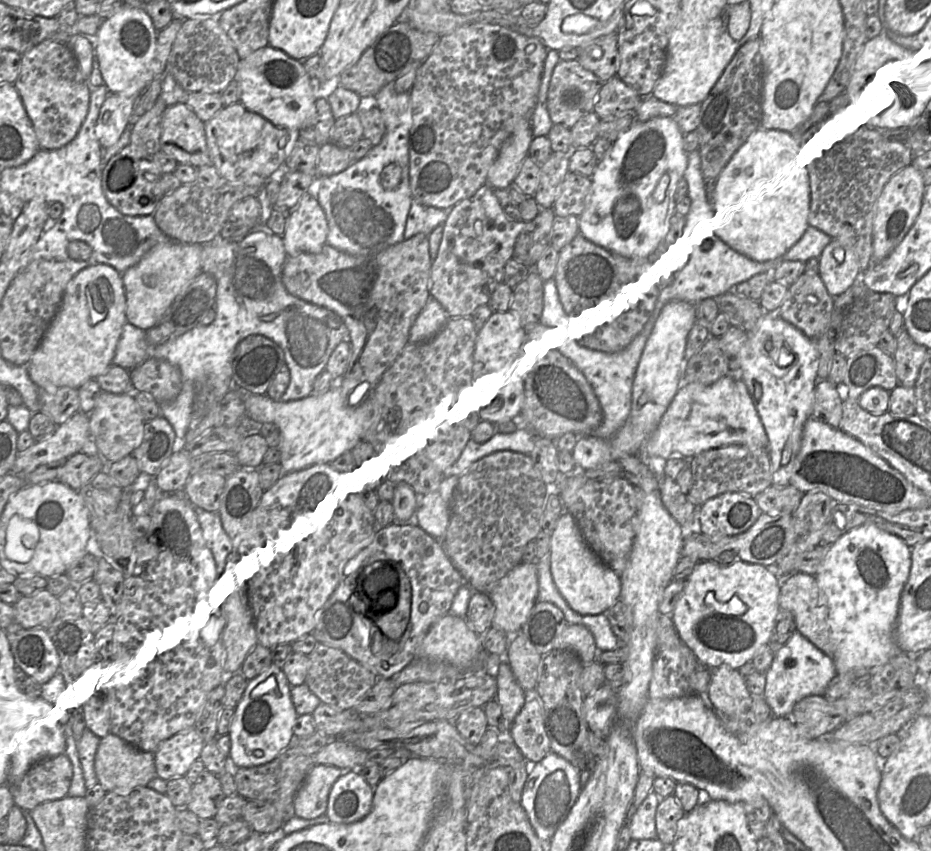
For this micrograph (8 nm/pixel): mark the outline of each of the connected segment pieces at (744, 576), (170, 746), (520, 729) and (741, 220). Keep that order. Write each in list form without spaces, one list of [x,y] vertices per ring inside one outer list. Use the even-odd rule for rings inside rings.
[[[713,560],[699,561],[685,580],[683,594],[677,601],[671,619],[680,640],[706,667],[715,669],[728,666],[739,669],[752,661],[758,651],[774,640],[774,630],[779,614],[781,584],[778,577],[760,564],[736,560],[734,563],[718,564]]]
[[[194,727],[162,741],[154,752],[157,776],[165,781],[186,776],[191,764],[200,757],[204,745],[203,737]]]
[[[536,689],[526,693],[526,702],[510,725],[510,735],[528,763],[539,762],[550,752],[543,708]]]
[[[756,130],[723,170],[711,205],[712,226],[731,248],[756,260],[771,260],[793,243],[809,224],[810,184],[798,139],[777,130]]]

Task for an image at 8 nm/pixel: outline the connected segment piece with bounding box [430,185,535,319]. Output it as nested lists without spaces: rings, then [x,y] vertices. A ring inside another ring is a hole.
[[[488,185],[460,201],[448,213],[437,258],[432,262],[430,295],[449,318],[471,317],[475,310],[488,305],[494,289],[503,283],[504,267],[514,257],[514,244],[522,233],[532,233],[534,222],[510,220]]]

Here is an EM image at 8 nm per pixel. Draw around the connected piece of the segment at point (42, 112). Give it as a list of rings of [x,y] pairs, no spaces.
[[[44,40],[21,55],[19,75],[13,85],[32,122],[40,149],[59,149],[74,139],[85,120],[91,87],[68,43]]]

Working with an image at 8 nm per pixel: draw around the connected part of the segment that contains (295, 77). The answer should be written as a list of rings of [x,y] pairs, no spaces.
[[[269,45],[240,59],[234,81],[239,88],[240,103],[277,127],[299,131],[314,113],[316,88],[303,64]]]

